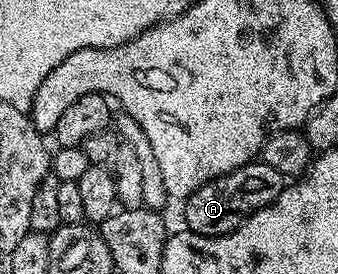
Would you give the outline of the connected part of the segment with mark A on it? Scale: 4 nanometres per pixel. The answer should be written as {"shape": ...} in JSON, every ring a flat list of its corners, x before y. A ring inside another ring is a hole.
{"shape":[[260,162,239,166,225,176,199,186,199,190,195,190,195,194,191,194,188,200,184,201,184,227,200,236,222,236,233,232,244,217,255,214,271,202,275,202,275,198,279,198,282,187,282,176,271,170,271,166]]}

